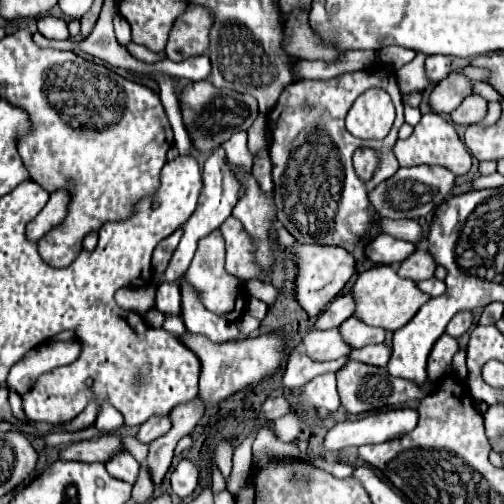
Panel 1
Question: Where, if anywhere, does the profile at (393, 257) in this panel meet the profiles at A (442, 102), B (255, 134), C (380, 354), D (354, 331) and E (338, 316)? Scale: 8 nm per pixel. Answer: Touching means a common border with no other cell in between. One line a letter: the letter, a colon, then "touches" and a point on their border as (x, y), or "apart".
A: apart
B: apart
C: apart
D: apart
E: apart

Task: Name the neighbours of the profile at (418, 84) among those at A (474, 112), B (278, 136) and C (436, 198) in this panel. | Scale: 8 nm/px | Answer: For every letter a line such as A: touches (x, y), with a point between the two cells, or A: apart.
A: apart
B: touches (396, 84)
C: apart

